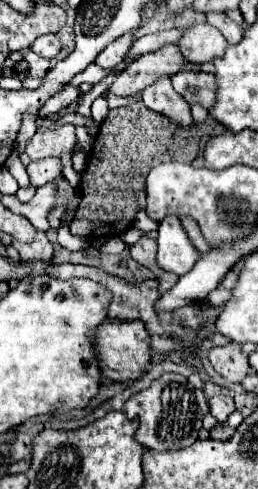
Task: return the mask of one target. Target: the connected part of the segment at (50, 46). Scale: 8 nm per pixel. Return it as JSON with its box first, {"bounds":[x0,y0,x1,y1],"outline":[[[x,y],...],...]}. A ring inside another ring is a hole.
{"bounds":[32,35,62,59],"outline":[[[46,35],[46,37],[38,37],[32,45],[32,51],[46,57],[46,59],[54,59],[62,49],[62,43],[56,35]]]}

